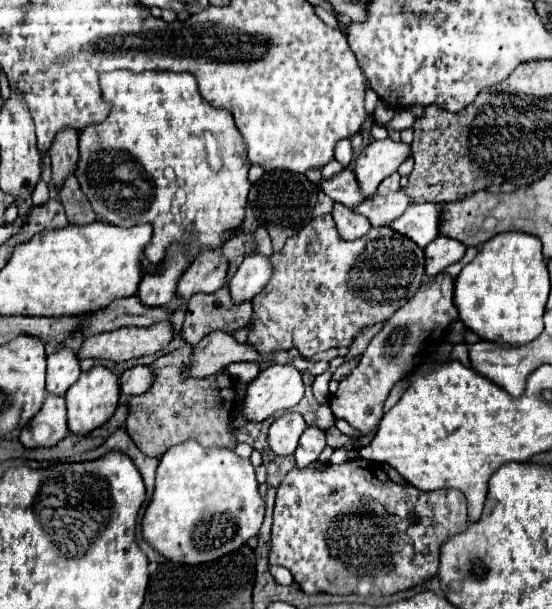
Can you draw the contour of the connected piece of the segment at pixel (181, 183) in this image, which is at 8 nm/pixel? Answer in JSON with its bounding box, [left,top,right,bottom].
[75,69,251,265]

